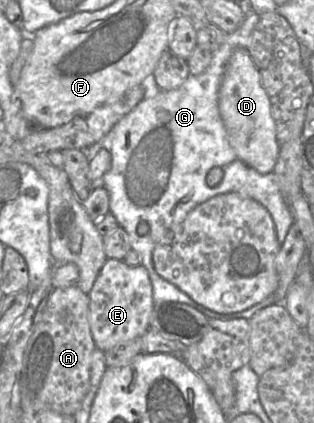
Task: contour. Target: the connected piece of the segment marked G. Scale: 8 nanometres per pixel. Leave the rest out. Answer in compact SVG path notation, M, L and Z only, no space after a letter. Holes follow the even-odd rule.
M254 27L247 36L236 34L227 38L212 52L211 63L204 73L190 74L179 88L159 90L154 96L142 99L108 133L111 139L111 166L103 176L103 187L109 195L109 212L126 231L131 249L140 255L141 265L147 269L154 304L183 303L208 318L219 320L249 320L259 310L276 303L274 295L241 312L216 313L197 304L177 286L163 279L154 268L152 254L157 243L170 243L174 234L181 233L182 224L191 210L219 194L236 192L262 204L273 220L279 244L284 242L294 222L274 173L261 174L237 159L219 111L218 94L226 64L236 48L247 49ZM213 167L223 168L224 176L216 187L209 187L206 175ZM141 221L149 225L149 232L143 236L137 233Z

